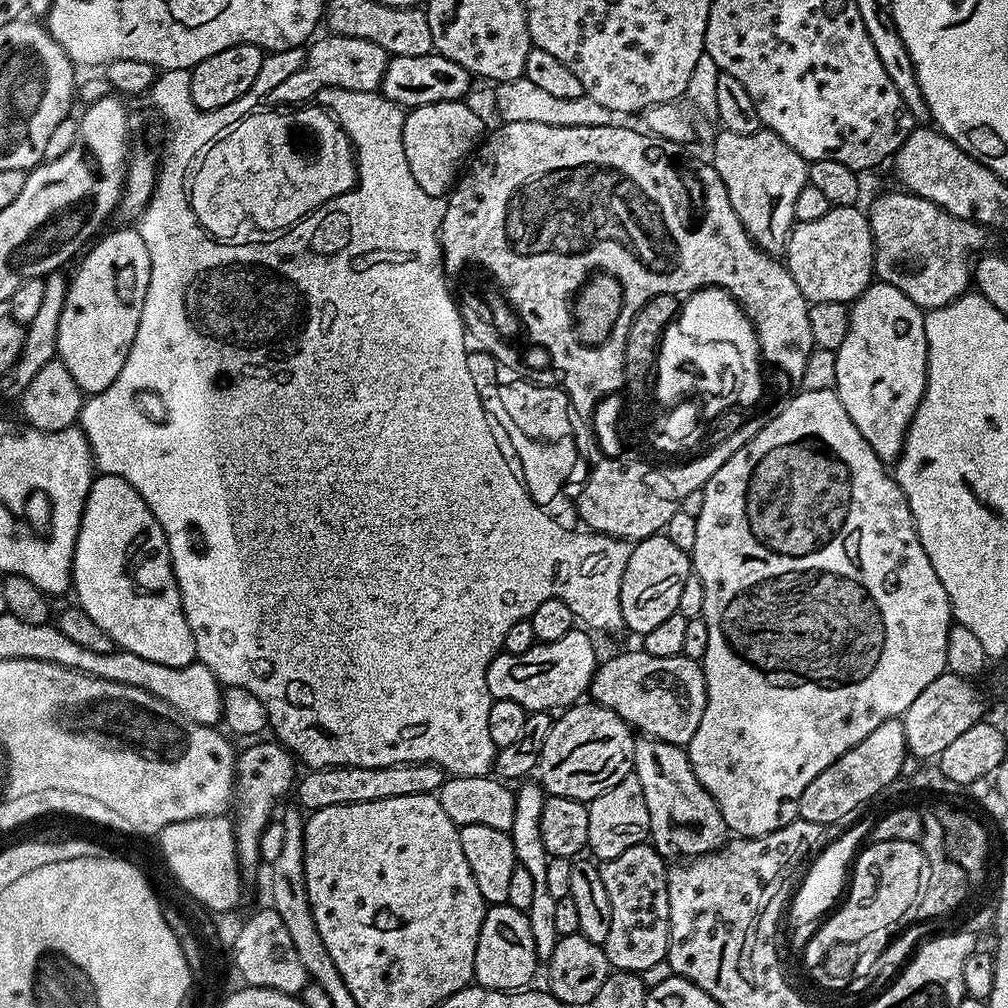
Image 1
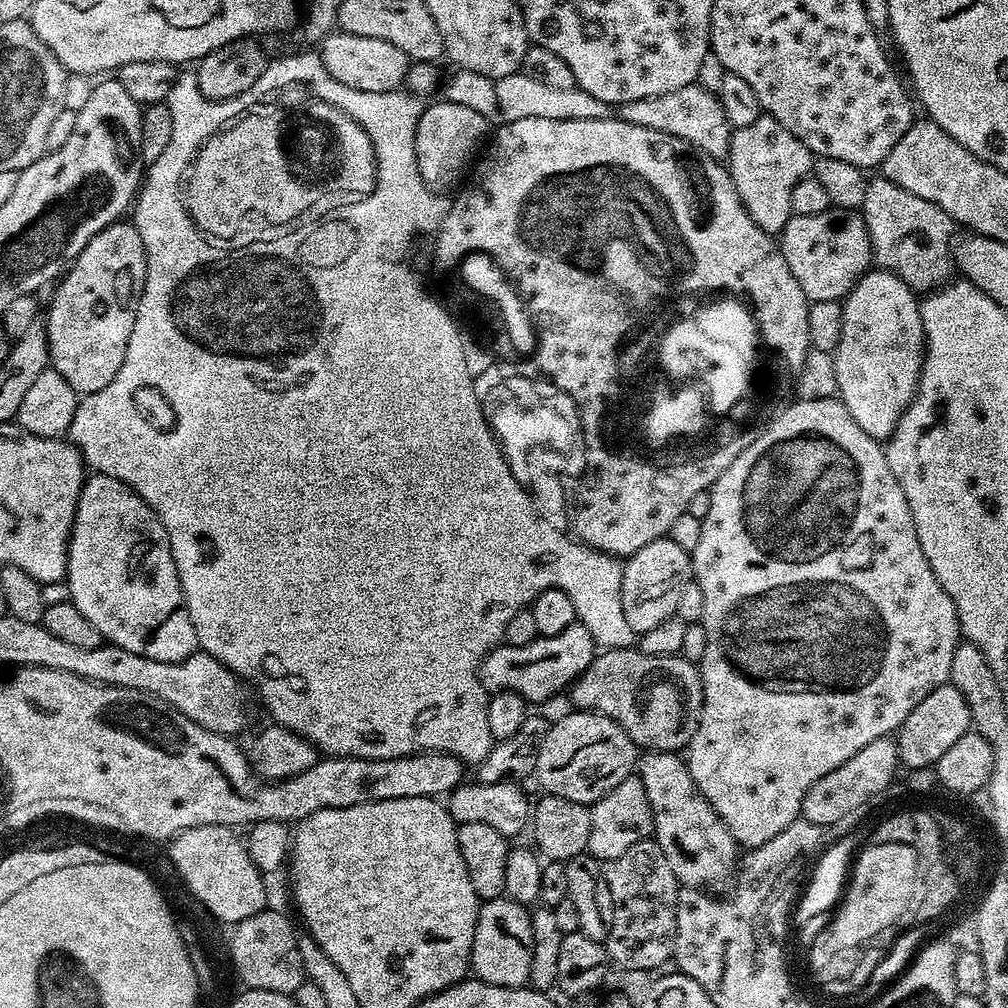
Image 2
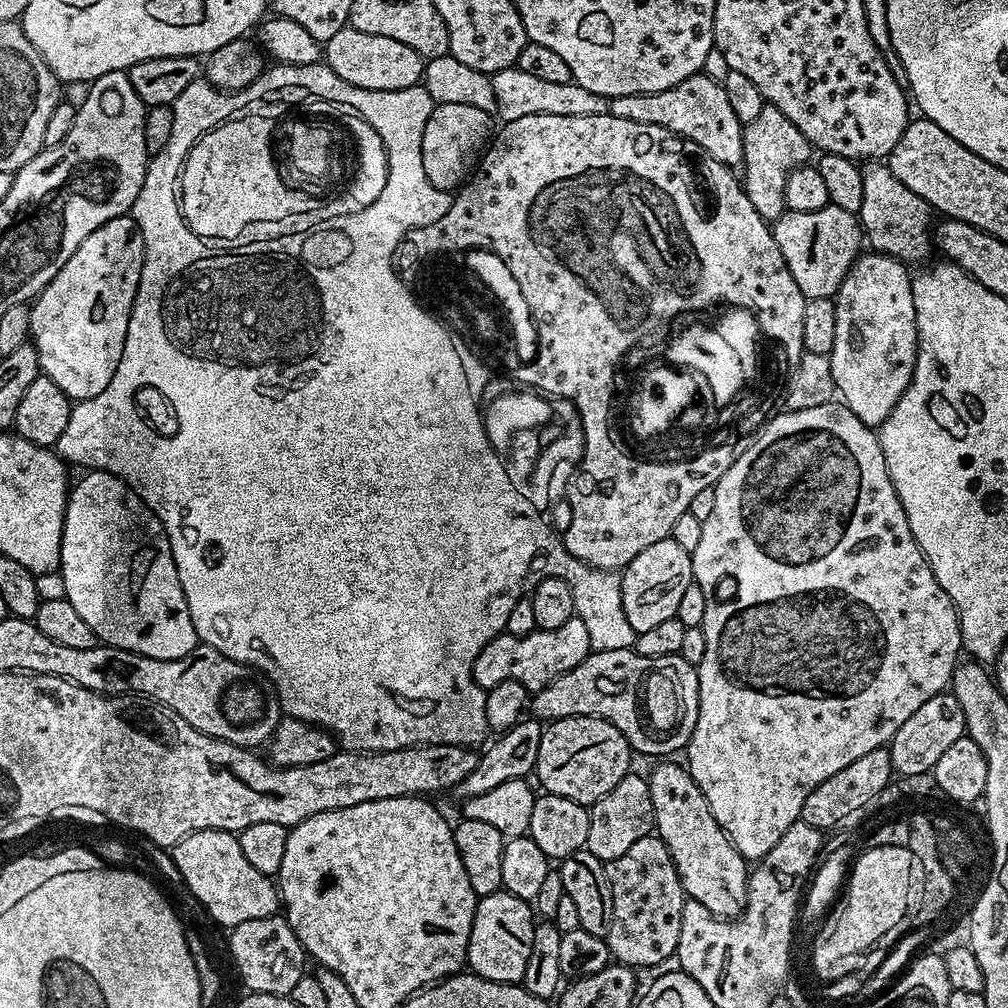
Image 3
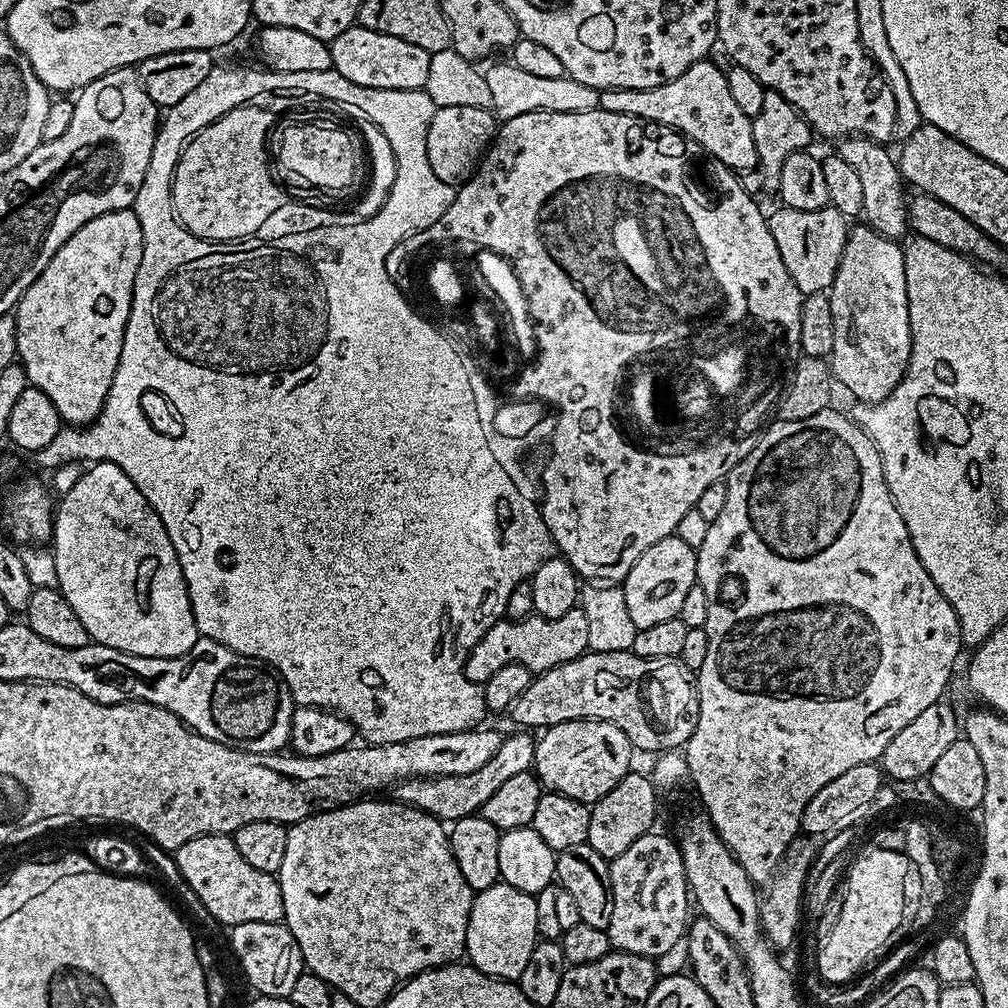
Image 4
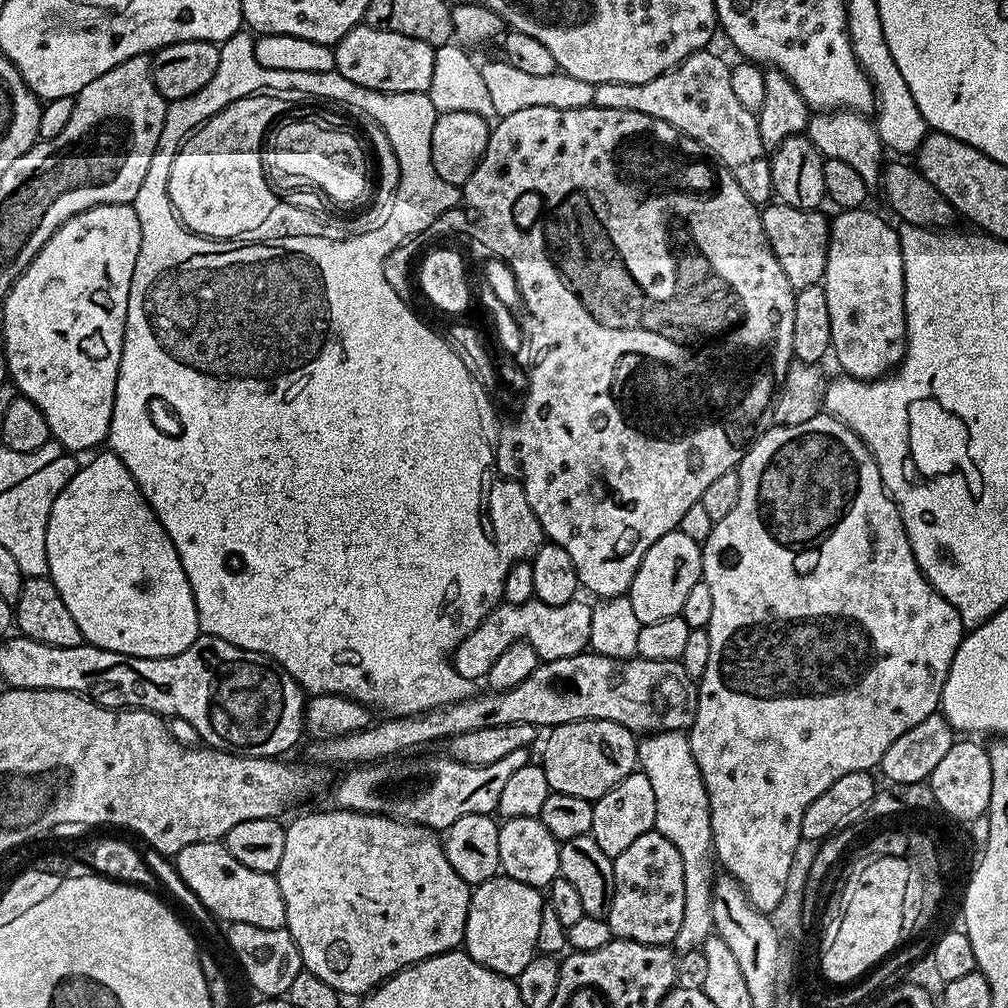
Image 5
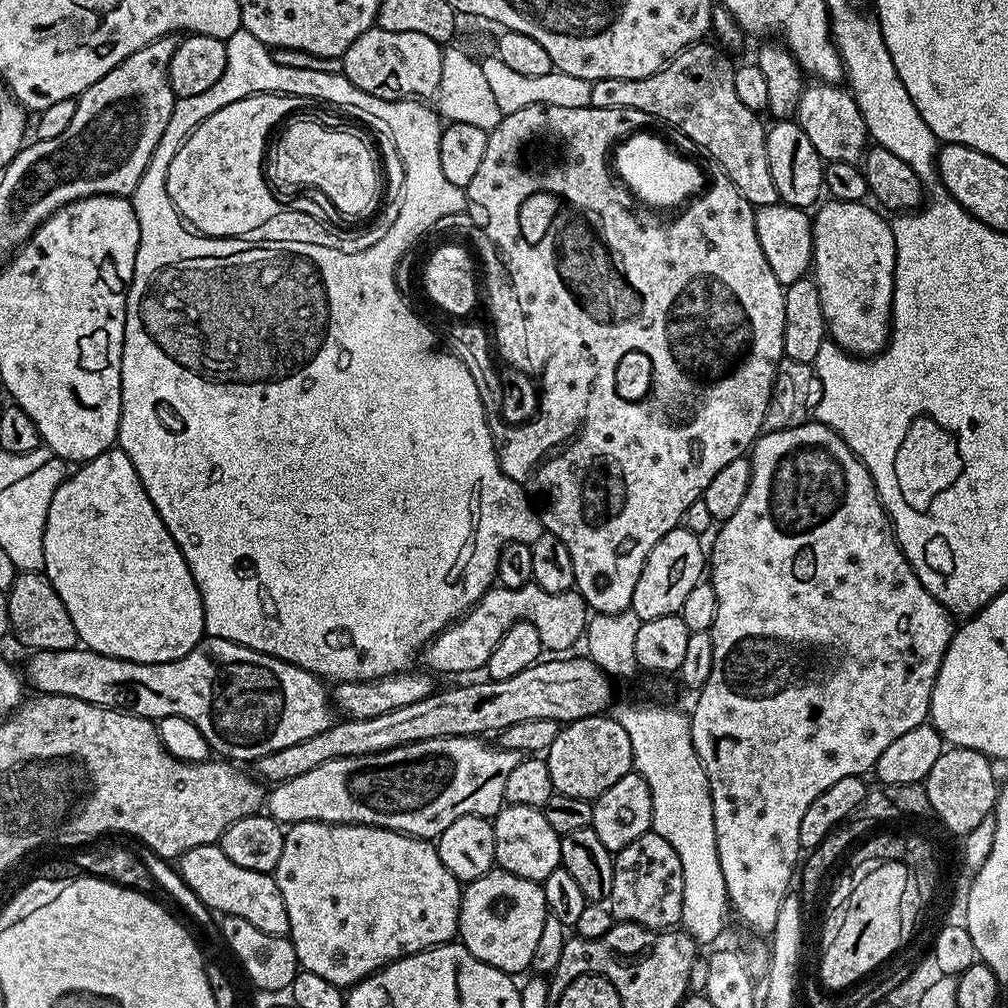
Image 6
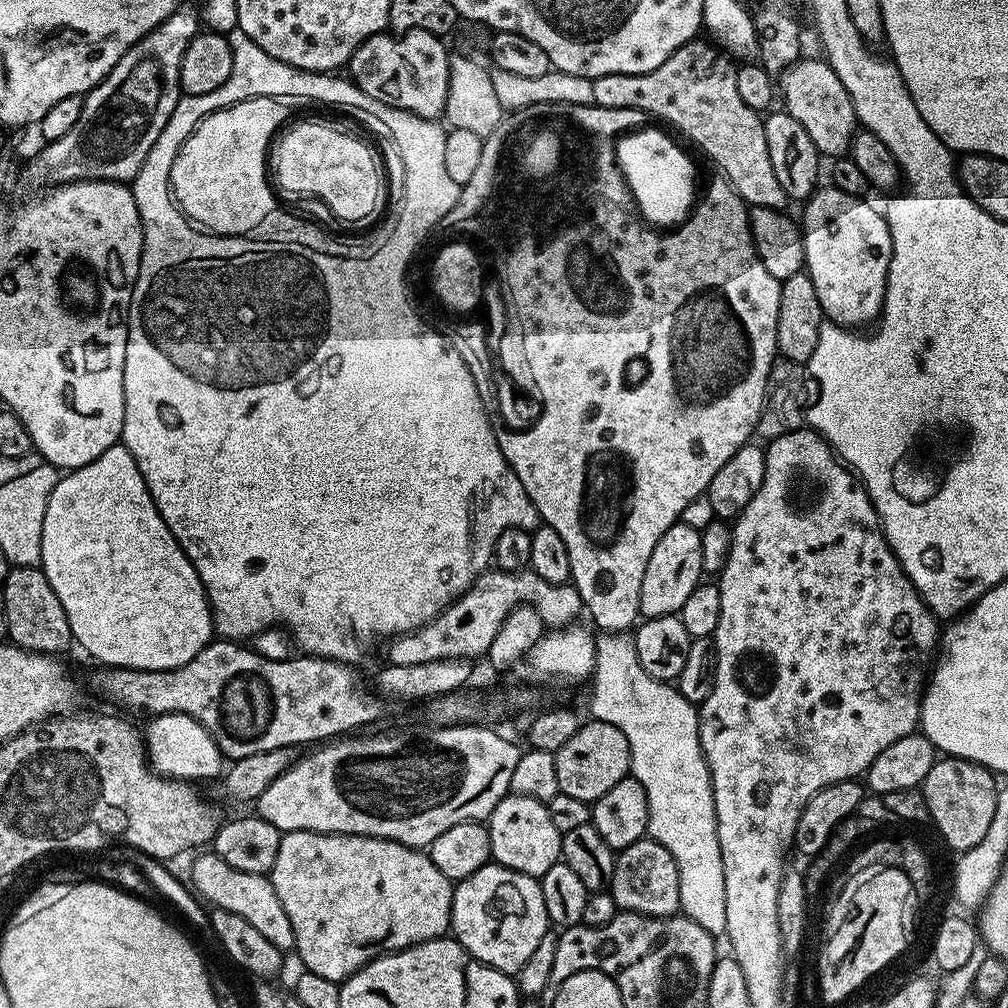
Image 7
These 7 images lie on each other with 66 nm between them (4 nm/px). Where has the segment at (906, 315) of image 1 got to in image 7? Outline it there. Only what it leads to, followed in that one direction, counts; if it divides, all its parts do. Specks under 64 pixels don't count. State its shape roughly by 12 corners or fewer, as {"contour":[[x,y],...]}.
{"contour":[[831,186],[802,204],[804,268],[825,317],[879,321],[883,211]]}

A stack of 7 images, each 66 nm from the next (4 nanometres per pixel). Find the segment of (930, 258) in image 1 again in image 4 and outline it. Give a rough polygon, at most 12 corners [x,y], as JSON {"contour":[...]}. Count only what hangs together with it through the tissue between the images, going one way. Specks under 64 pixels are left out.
{"contour":[[841,139],[862,185],[867,227],[909,231],[905,181],[880,142]]}

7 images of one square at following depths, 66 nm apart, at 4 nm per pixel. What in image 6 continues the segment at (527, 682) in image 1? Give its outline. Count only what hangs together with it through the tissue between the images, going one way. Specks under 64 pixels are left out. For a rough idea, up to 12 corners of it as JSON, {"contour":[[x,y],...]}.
{"contour":[[493,586],[422,649],[429,673],[487,669],[530,622],[564,654],[590,624],[578,591]]}

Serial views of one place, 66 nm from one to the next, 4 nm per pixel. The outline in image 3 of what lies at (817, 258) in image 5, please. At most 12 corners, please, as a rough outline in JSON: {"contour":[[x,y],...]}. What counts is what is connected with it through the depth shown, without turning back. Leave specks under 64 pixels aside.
{"contour":[[784,211],[774,242],[805,300],[832,298],[861,255],[857,213]]}

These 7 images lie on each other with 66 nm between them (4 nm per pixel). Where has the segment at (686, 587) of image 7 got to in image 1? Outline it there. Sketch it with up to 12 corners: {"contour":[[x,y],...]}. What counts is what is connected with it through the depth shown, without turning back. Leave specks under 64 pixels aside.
{"contour":[[639,541],[622,574],[624,628],[643,634],[676,612],[689,553]]}

